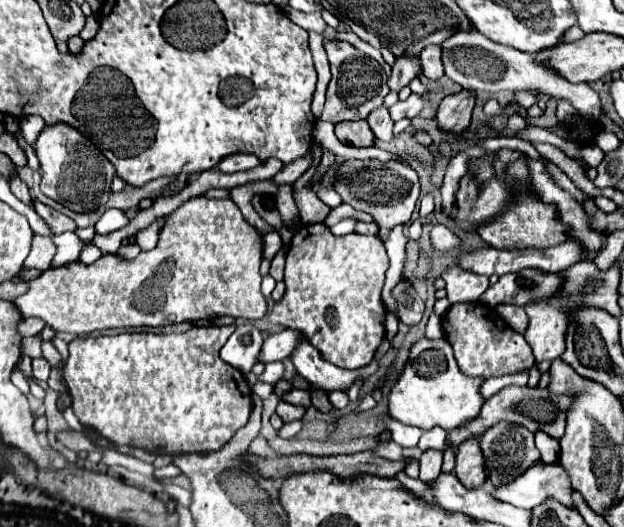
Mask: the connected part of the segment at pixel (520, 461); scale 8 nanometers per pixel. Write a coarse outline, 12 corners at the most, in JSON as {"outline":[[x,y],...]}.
{"outline":[[497,423],[481,437],[487,479],[499,487],[541,461],[533,433]]}

